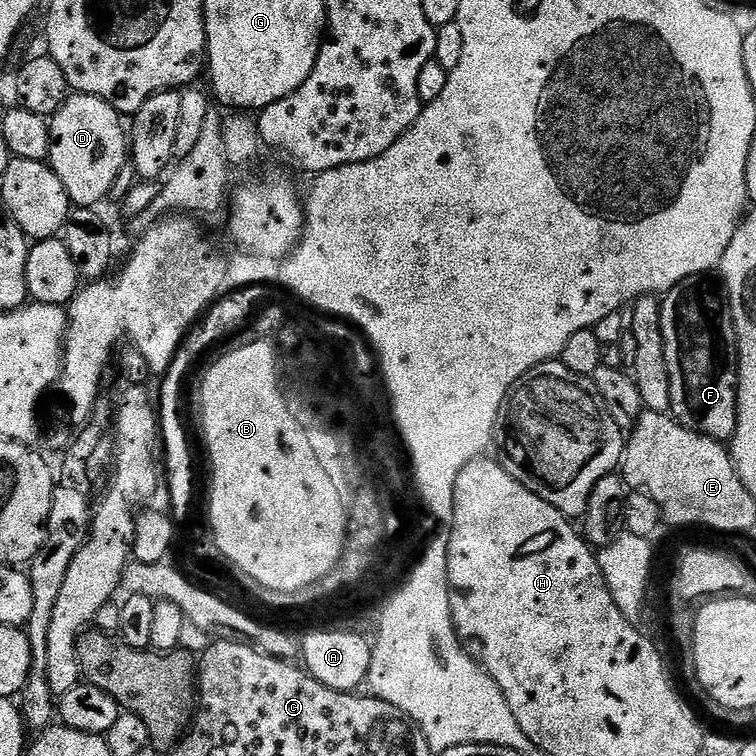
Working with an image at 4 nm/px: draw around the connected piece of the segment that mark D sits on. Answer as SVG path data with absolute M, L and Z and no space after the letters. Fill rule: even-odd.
M83 94L69 95L68 101L63 104L51 117L52 145L47 163L58 174L62 186L66 190L69 201L84 210L92 210L95 204L100 204L109 199L111 187L124 163L130 160L130 140L126 135L126 124L122 121L121 113L110 107L106 101L97 96Z

